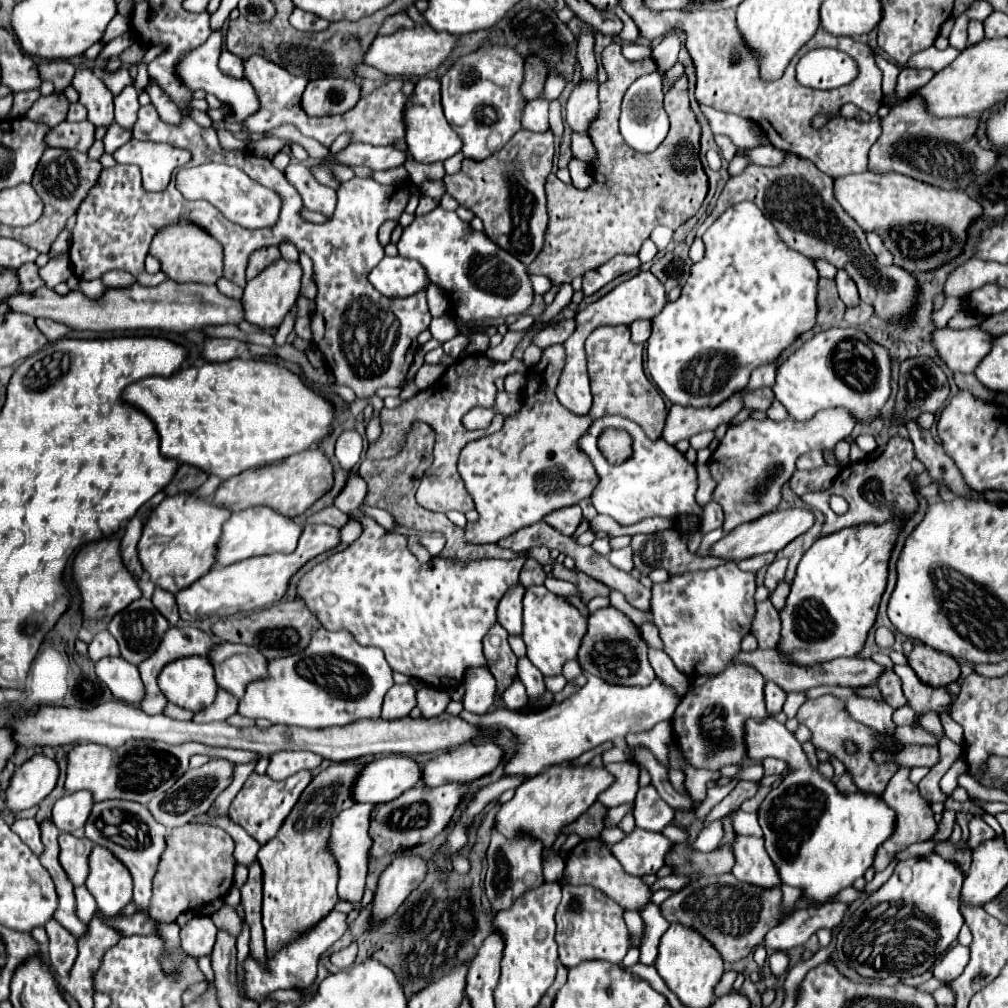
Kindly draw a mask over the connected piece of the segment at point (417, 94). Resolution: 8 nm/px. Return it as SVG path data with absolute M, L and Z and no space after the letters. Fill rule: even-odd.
M422 77L416 87L414 93L406 105L404 111L406 117L406 143L410 149L410 155L420 161L420 163L434 163L434 161L446 161L448 157L452 157L454 153L460 151L462 141L460 137L454 133L454 129L448 125L444 113L442 113L442 105L440 105L440 81L438 79L430 79L430 77Z

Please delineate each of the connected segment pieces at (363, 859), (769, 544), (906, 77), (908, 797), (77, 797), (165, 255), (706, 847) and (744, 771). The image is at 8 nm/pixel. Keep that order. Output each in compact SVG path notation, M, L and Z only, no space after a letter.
M356 803L350 809L342 811L330 829L330 841L328 851L336 853L338 857L338 869L340 869L340 881L338 881L338 895L346 901L360 901L364 891L364 881L368 873L368 849L372 845L372 839L368 835L368 823L370 823L370 803Z
M786 509L786 511L772 511L768 515L762 515L756 521L750 523L742 523L736 529L732 529L730 533L726 533L720 541L716 541L710 547L710 557L722 557L728 561L742 561L760 553L768 553L768 551L780 551L784 549L794 537L798 537L800 533L804 533L808 527L812 527L814 523L814 515L806 509Z
M902 67L900 75L898 75L898 85L896 85L898 97L904 97L904 95L920 89L922 85L926 85L932 79L932 75L934 75L932 69L910 69L910 67Z
M902 767L902 769L898 769L898 773L894 773L892 781L888 781L888 785L882 793L882 799L886 801L886 805L890 805L896 811L896 827L894 827L894 837L890 837L890 841L886 841L886 845L882 845L882 849L878 849L878 853L876 853L876 861L874 861L876 871L884 871L886 865L894 859L894 855L898 851L910 847L914 841L928 841L938 833L938 823L934 821L934 811L932 811L930 803L920 797L914 783L910 783L908 767Z
M76 791L76 793L64 795L62 799L58 799L54 803L54 809L52 809L54 825L60 831L68 831L68 833L82 829L88 815L90 815L92 803L94 801L88 791Z
M176 221L166 229L160 229L150 245L150 253L160 259L162 271L174 281L196 281L214 285L222 277L222 245L206 233L206 229L198 229L198 225L190 225L190 221Z
M722 821L720 825L708 825L696 839L694 843L694 849L698 851L714 851L720 843L722 843L722 837L724 837L724 827L722 827Z
M760 764L752 765L748 768L740 768L740 771L734 776L733 779L743 781L759 781L763 776L763 767Z

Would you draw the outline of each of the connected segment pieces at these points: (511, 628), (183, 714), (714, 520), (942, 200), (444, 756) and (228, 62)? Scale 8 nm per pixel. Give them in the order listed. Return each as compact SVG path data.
M520 585L510 589L498 605L498 623L508 631L508 635L514 637L522 635L522 597L524 587Z
M170 703L170 705L166 705L164 715L172 717L172 719L180 719L180 721L190 721L190 719L194 717L194 713L192 713L192 711L186 711L186 709L176 707L176 705L172 705L172 703Z
M710 501L710 503L706 503L704 507L702 507L702 533L708 533L708 531L712 531L712 529L718 529L718 527L722 527L722 509L720 509L720 505L718 503L714 503L714 501Z
M864 171L850 177L838 177L834 179L834 197L840 201L842 209L868 233L874 231L882 237L886 249L894 255L894 265L906 269L906 271L930 271L952 257L956 257L962 251L962 243L966 237L966 229L970 221L982 215L982 207L970 199L962 191L944 191L938 187L932 187L928 183L916 181L912 177L900 175L900 173L874 173Z
M492 741L482 745L460 745L452 751L444 751L432 757L422 769L422 783L426 787L466 783L494 771L500 759L502 749L498 749Z
M224 49L220 55L220 71L230 75L230 77L240 79L240 77L244 77L244 61L240 57L234 57L234 53Z

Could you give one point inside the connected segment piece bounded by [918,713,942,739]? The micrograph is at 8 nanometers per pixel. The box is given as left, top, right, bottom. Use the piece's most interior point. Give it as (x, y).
(930, 722)

